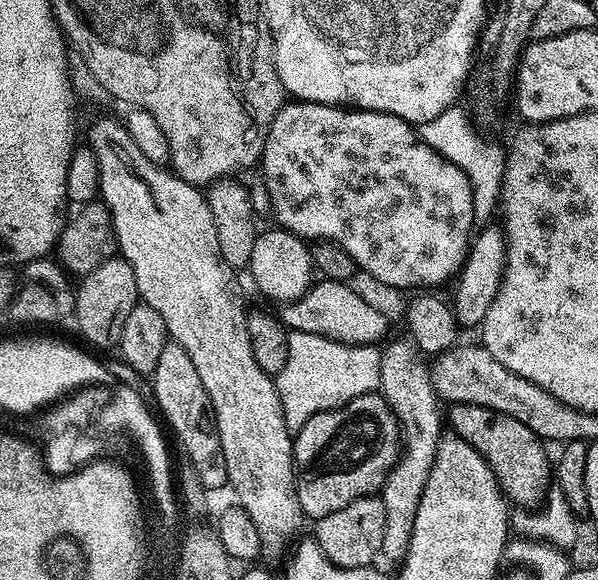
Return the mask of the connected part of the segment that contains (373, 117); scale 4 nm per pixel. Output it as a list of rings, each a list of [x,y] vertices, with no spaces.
[[[308,100],[284,103],[267,131],[262,168],[263,184],[267,187],[267,196],[271,199],[272,210],[275,211],[274,223],[278,227],[287,229],[294,236],[302,236],[308,242],[330,242],[341,246],[341,250],[345,250],[345,254],[353,258],[356,269],[363,271],[364,268],[379,284],[388,284],[391,288],[431,290],[434,289],[431,288],[434,284],[443,284],[450,276],[451,279],[458,277],[460,268],[467,260],[467,252],[471,248],[473,233],[477,228],[477,214],[473,210],[473,190],[465,170],[449,162],[449,158],[442,156],[436,148],[430,148],[412,125],[393,114],[352,110],[337,104],[314,104]]]

